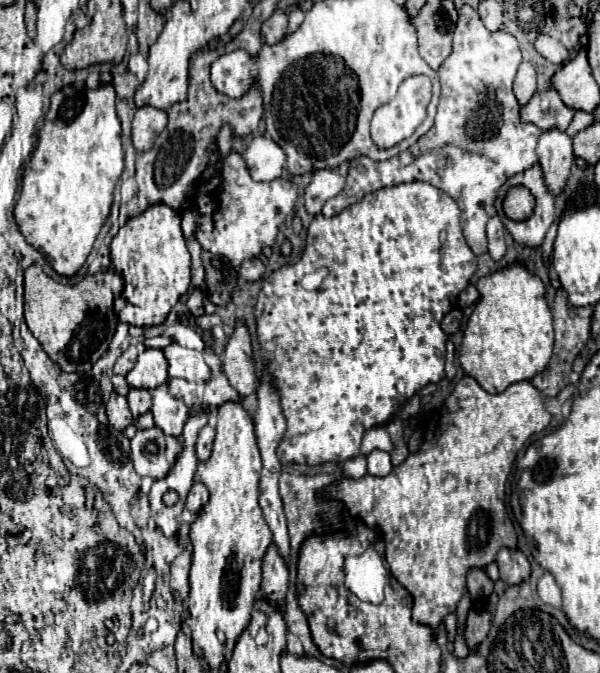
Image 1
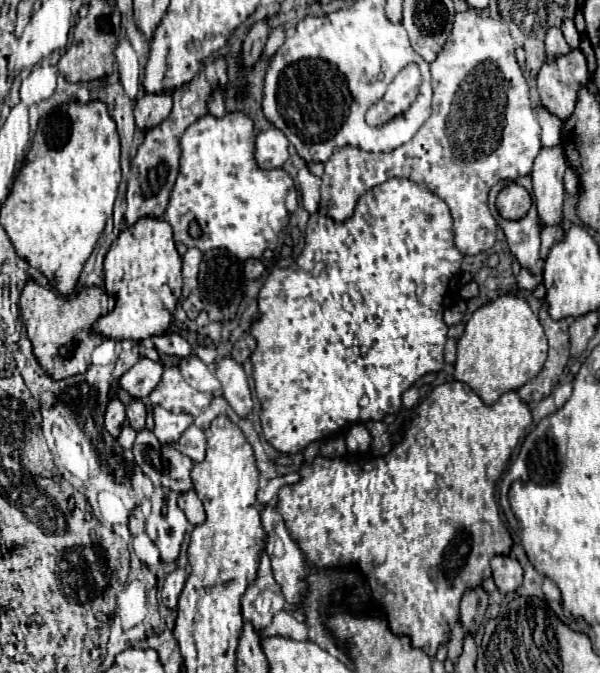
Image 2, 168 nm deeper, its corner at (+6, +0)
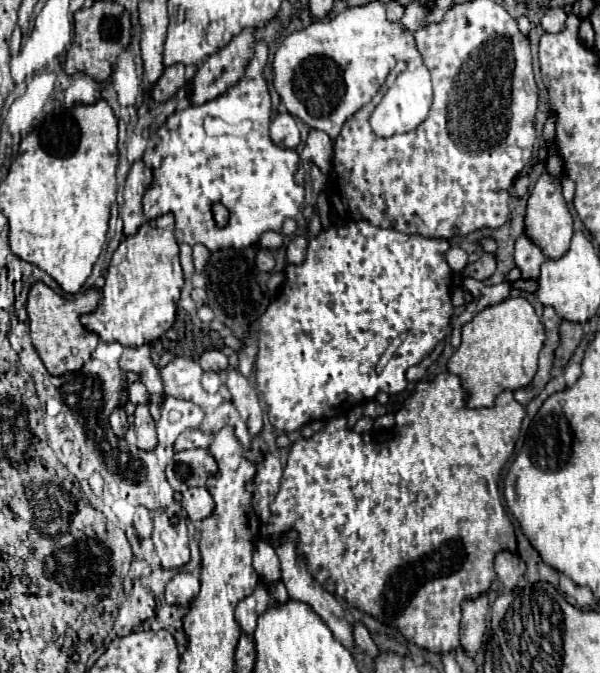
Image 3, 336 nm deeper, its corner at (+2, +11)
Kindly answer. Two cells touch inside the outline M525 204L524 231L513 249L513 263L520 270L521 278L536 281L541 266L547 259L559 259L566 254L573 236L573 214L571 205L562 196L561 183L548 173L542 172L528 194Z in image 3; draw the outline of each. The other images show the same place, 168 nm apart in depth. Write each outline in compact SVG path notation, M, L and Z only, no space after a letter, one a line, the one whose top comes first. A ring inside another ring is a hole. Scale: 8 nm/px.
M542 172L528 194L527 204L525 204L524 231L542 254L547 259L559 259L566 254L573 236L573 214L571 205L567 204L562 196L561 183L548 173Z
M526 234L521 235L513 249L513 263L520 270L521 278L536 281L541 272L541 266L547 260Z

